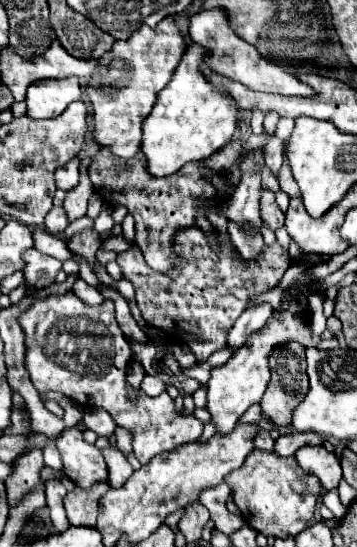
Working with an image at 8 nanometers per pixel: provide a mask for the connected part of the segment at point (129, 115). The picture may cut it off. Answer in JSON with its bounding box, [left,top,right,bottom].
[88,17,184,157]

